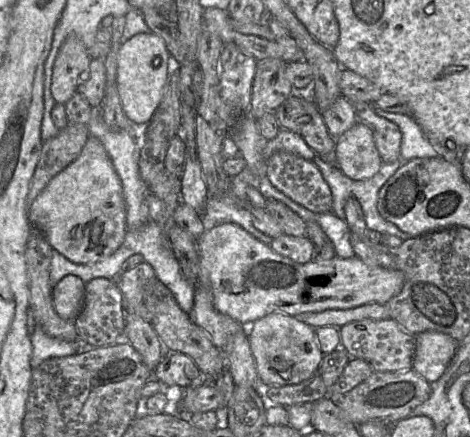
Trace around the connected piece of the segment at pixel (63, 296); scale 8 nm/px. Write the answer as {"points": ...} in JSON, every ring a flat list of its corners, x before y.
{"points":[[67,275,53,287,52,295,57,314,74,321,83,306,85,283,78,276]]}

